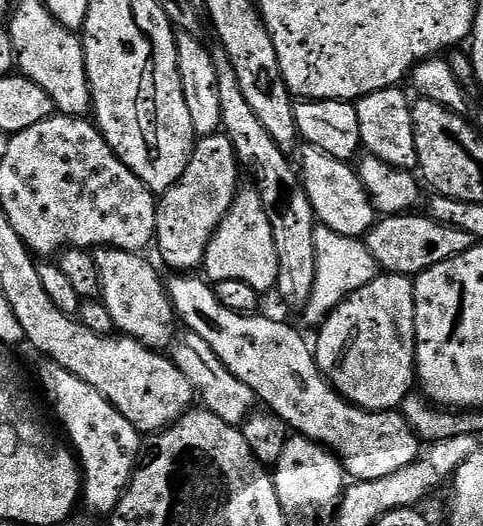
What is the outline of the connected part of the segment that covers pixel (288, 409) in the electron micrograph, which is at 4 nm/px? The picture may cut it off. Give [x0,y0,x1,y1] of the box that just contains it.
[165,274,421,481]

